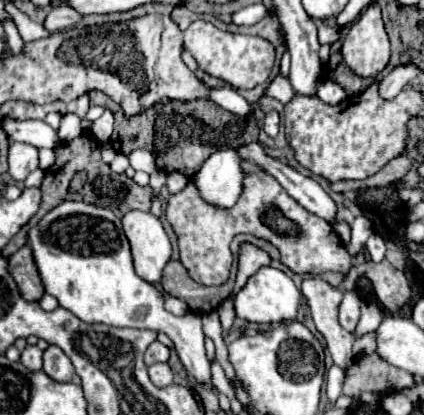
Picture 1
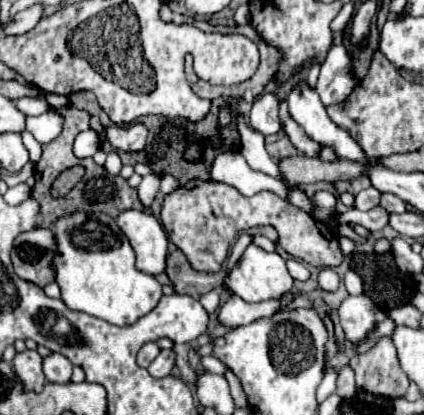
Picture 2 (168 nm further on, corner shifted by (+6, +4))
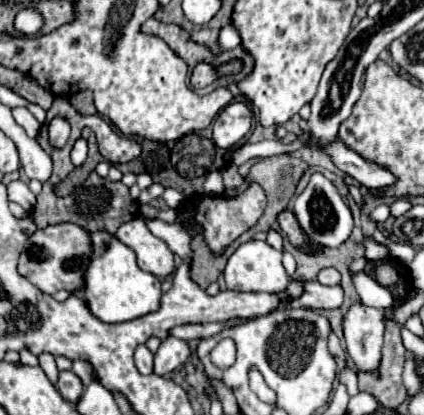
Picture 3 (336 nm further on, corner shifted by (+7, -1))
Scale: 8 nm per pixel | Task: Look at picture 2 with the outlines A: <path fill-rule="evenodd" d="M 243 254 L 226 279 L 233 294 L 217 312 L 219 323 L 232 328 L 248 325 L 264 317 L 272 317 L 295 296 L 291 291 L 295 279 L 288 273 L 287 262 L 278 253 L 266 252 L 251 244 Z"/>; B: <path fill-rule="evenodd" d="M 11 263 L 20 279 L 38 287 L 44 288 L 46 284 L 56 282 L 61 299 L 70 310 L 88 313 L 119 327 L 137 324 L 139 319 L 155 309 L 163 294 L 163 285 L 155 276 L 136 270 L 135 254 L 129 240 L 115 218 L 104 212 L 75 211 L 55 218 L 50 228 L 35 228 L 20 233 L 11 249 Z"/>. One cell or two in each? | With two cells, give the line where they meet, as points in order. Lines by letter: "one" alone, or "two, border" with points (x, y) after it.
A: two, border (291, 291), (280, 299), (261, 300), (256, 303), (248, 302), (237, 294), (232, 294)
B: two, border (50, 228), (54, 239), (54, 254), (50, 262), (54, 281)

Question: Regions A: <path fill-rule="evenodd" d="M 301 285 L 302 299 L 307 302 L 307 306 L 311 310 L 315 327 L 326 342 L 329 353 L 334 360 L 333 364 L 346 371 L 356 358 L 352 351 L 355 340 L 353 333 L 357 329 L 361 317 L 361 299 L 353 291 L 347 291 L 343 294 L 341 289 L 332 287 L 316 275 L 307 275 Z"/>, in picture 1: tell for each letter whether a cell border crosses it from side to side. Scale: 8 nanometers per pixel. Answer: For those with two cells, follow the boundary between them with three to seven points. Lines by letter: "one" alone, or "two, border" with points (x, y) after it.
A: two, border (343, 294), (338, 306), (338, 322), (352, 334)

